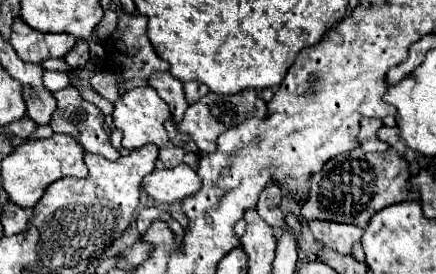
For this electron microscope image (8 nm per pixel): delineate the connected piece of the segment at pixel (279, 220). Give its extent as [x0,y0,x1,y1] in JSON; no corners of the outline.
[258,181,284,229]

